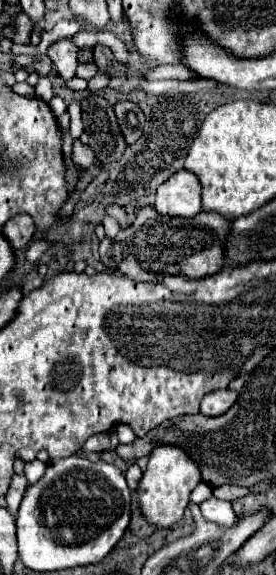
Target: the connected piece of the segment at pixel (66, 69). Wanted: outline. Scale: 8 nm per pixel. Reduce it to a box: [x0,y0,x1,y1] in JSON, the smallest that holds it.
[47,38,79,80]

